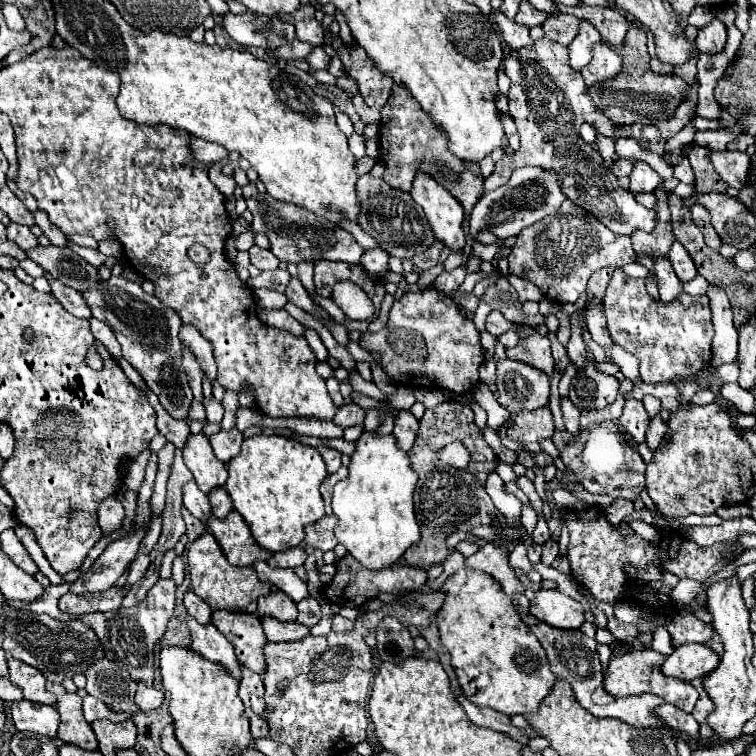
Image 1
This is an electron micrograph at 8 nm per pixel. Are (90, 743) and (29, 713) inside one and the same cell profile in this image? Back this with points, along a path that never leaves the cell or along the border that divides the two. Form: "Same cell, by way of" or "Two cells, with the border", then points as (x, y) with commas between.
Two cells, with the border (55, 705), (55, 707), (59, 709), (60, 715), (60, 725), (58, 726), (57, 737)

